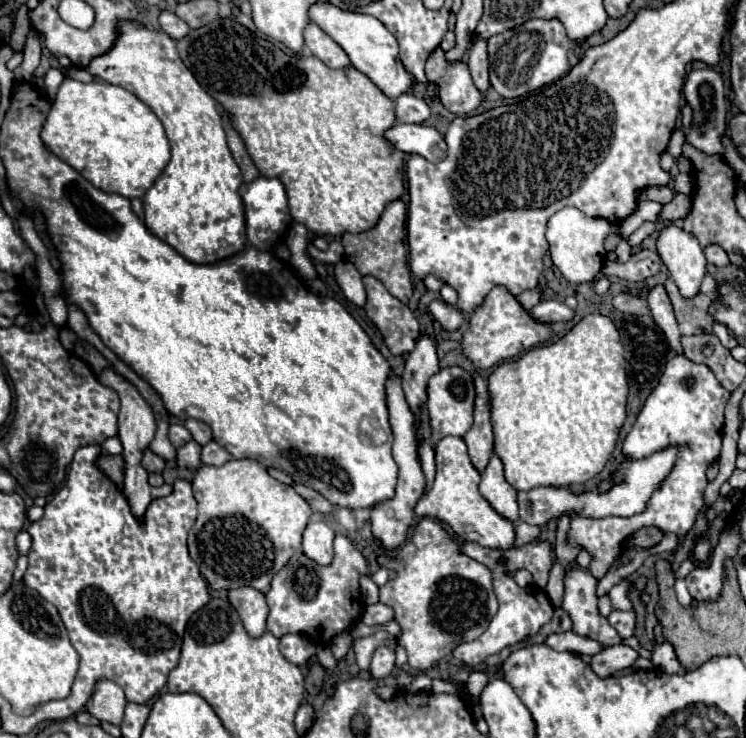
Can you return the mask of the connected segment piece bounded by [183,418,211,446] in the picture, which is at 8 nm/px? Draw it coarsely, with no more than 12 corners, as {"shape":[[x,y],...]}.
{"shape":[[189,418],[193,440],[201,446],[211,440],[211,428],[205,422]]}

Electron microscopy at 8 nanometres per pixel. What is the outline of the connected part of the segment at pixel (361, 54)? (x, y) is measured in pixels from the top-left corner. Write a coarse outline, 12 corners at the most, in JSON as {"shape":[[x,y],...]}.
{"shape":[[313,4],[309,18],[385,96],[415,86],[377,18]]}

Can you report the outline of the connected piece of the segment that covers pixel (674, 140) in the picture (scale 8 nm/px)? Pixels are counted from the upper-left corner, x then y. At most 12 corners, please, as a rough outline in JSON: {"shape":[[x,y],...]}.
{"shape":[[713,68],[693,70],[683,96],[689,128],[677,128],[667,152],[693,144],[725,158],[727,100]]}

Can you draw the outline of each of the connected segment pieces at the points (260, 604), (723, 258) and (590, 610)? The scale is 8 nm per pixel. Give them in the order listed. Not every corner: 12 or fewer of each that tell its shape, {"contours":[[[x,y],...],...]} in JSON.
{"contours":[[[255,588],[229,590],[251,636],[267,632],[269,608]],[[707,246],[707,262],[715,266],[729,264],[721,246]],[[587,570],[567,572],[563,608],[575,634],[621,642],[605,632],[597,610],[597,580]]]}

